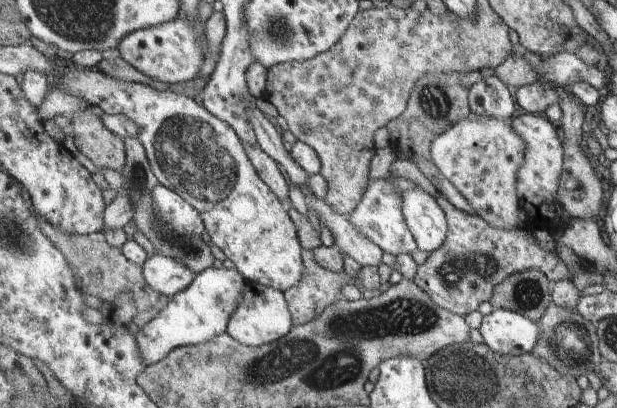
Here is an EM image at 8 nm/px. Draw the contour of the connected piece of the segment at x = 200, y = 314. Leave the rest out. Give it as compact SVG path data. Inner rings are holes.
M208 268L198 274L190 287L169 299L157 318L137 331L135 336L146 365L151 366L166 359L180 346L200 344L224 334L246 285L245 277L238 270Z

